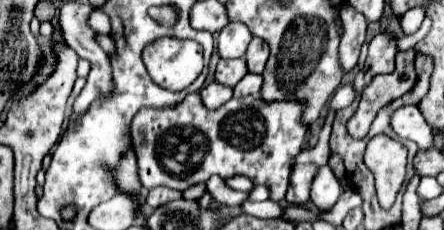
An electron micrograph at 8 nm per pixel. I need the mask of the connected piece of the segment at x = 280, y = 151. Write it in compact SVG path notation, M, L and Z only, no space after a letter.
M188 93L184 97L184 101L180 101L176 107L164 107L160 111L156 109L144 109L144 111L138 111L136 117L132 119L132 125L130 125L130 131L132 131L132 137L134 137L134 149L136 149L136 155L138 155L138 167L140 167L140 181L142 181L142 187L144 189L154 189L154 187L168 187L168 189L176 189L176 191L186 191L188 187L196 185L196 183L206 183L212 175L220 175L222 179L230 179L234 175L246 175L248 179L254 181L254 185L266 185L270 189L270 199L272 201L282 201L284 195L286 195L286 189L288 189L288 177L290 177L290 171L292 171L292 163L294 163L294 157L302 151L302 143L304 143L304 137L306 137L306 127L300 123L300 115L302 115L302 109L304 105L298 103L298 101L276 101L276 103L264 103L260 97L244 97L244 99L230 99L228 103L224 103L222 107L214 109L214 111L208 111L202 101L200 101L200 95L198 93Z

